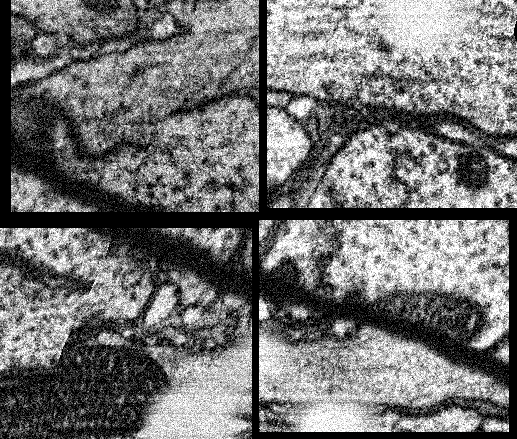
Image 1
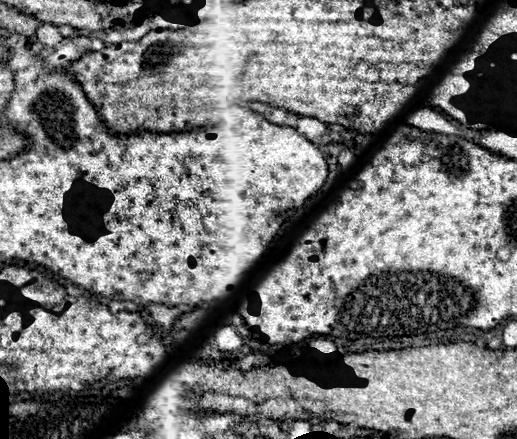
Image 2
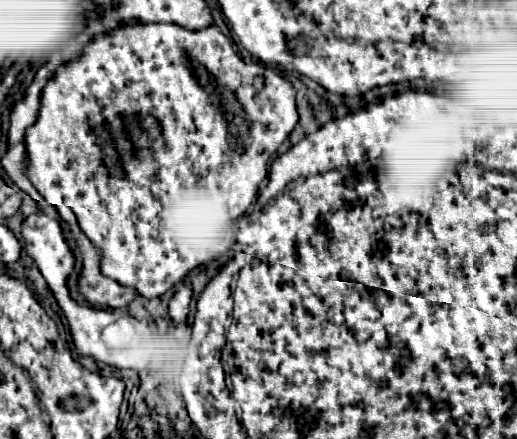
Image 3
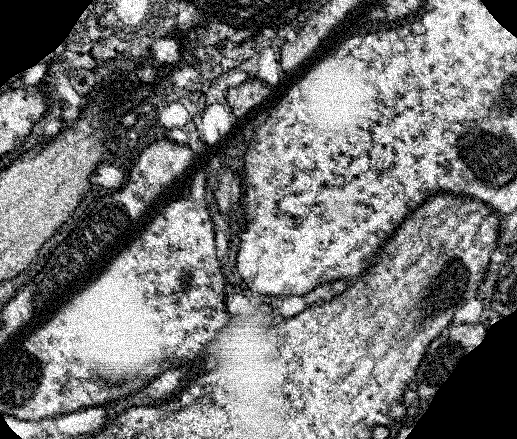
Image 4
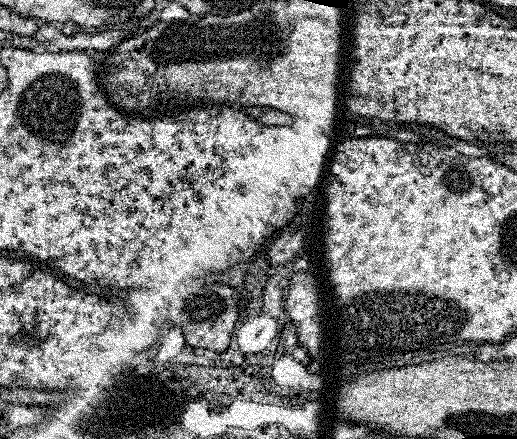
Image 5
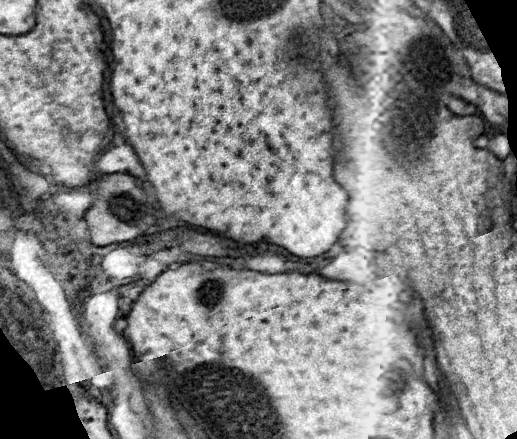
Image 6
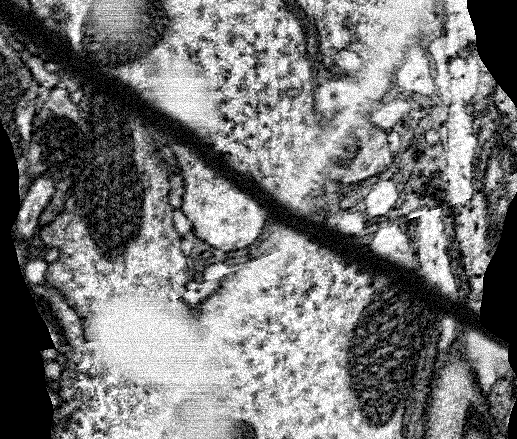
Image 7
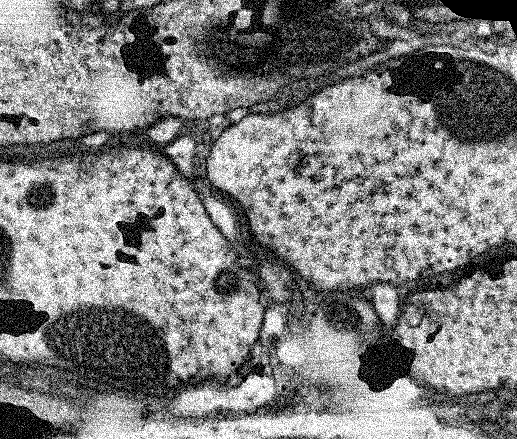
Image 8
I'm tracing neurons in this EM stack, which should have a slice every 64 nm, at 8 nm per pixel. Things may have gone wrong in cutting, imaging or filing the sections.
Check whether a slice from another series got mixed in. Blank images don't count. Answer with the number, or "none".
3

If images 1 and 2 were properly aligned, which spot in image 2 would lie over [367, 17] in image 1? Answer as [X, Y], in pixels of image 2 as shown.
[376, 46]

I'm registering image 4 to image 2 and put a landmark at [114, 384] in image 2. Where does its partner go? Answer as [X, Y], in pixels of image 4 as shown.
[308, 22]

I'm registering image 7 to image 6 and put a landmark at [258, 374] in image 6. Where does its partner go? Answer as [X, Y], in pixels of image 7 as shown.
[344, 331]

